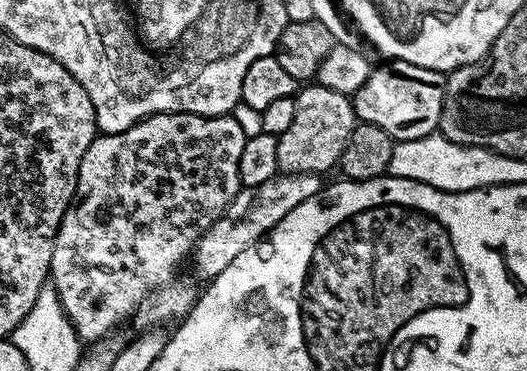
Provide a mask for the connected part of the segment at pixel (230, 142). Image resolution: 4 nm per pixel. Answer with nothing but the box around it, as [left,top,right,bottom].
[49,112,246,342]

